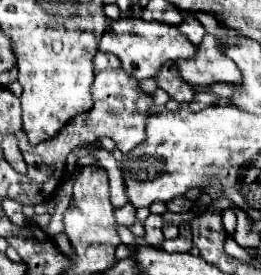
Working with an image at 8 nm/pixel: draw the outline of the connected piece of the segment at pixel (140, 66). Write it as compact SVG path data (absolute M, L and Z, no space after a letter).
M122 17L120 21L114 21L104 31L98 49L104 53L114 53L122 61L122 69L126 69L128 75L144 81L148 77L156 77L164 63L178 61L178 59L192 59L196 57L196 45L192 45L184 35L180 35L176 25L160 23L160 21L144 21L134 17Z

